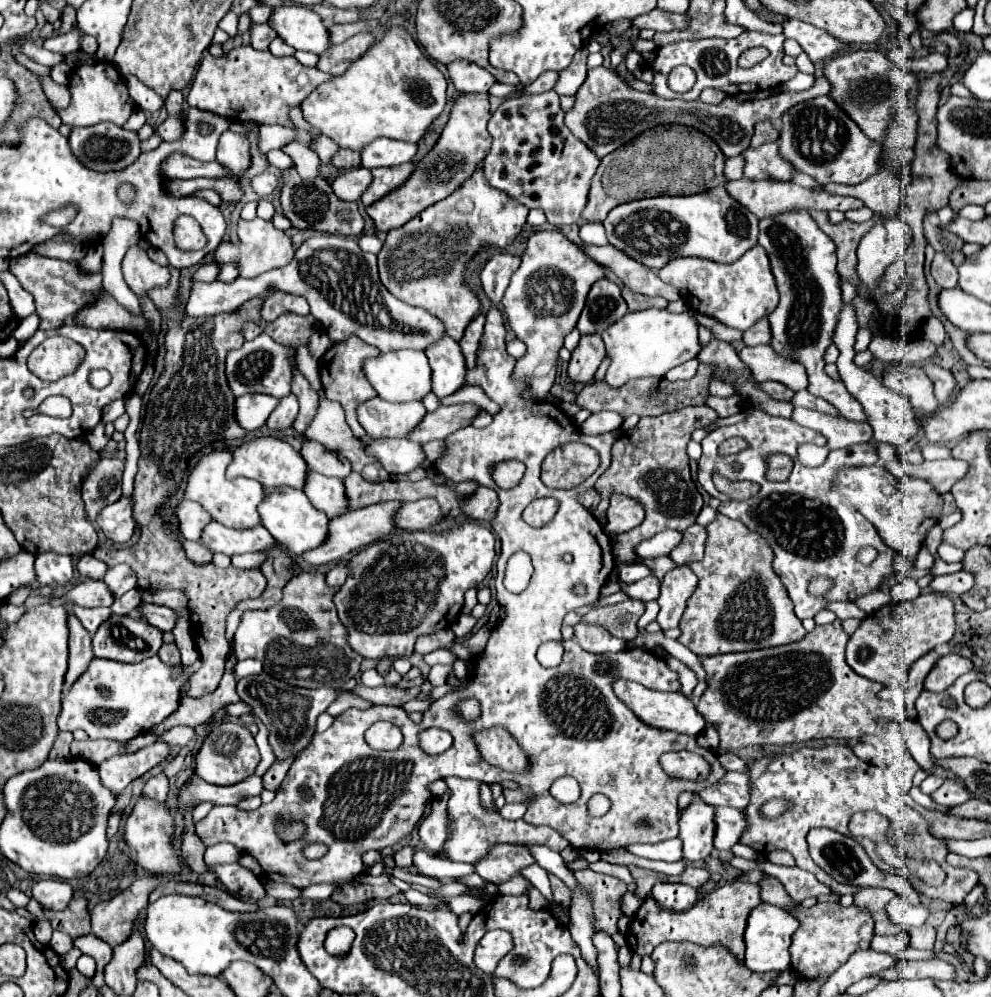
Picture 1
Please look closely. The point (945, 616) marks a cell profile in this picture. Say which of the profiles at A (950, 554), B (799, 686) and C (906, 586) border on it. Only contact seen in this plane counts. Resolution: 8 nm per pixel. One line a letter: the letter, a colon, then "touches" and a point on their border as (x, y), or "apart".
A: apart
B: touches (854, 670)
C: touches (905, 600)

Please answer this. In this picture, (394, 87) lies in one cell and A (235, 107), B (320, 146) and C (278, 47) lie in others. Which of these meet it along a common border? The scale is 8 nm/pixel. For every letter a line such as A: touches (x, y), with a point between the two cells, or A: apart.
A: touches (315, 88)
B: touches (333, 140)
C: apart

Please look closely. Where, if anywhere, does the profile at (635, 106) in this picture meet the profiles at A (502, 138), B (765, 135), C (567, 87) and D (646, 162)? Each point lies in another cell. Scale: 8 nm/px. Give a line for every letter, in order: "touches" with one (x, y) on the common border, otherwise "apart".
A: touches (579, 137)
B: touches (757, 123)
C: touches (582, 82)
D: touches (671, 125)

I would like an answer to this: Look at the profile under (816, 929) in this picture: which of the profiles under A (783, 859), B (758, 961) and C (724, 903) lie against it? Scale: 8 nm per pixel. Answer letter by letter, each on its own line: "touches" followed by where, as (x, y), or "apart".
A: apart
B: touches (792, 936)
C: apart

